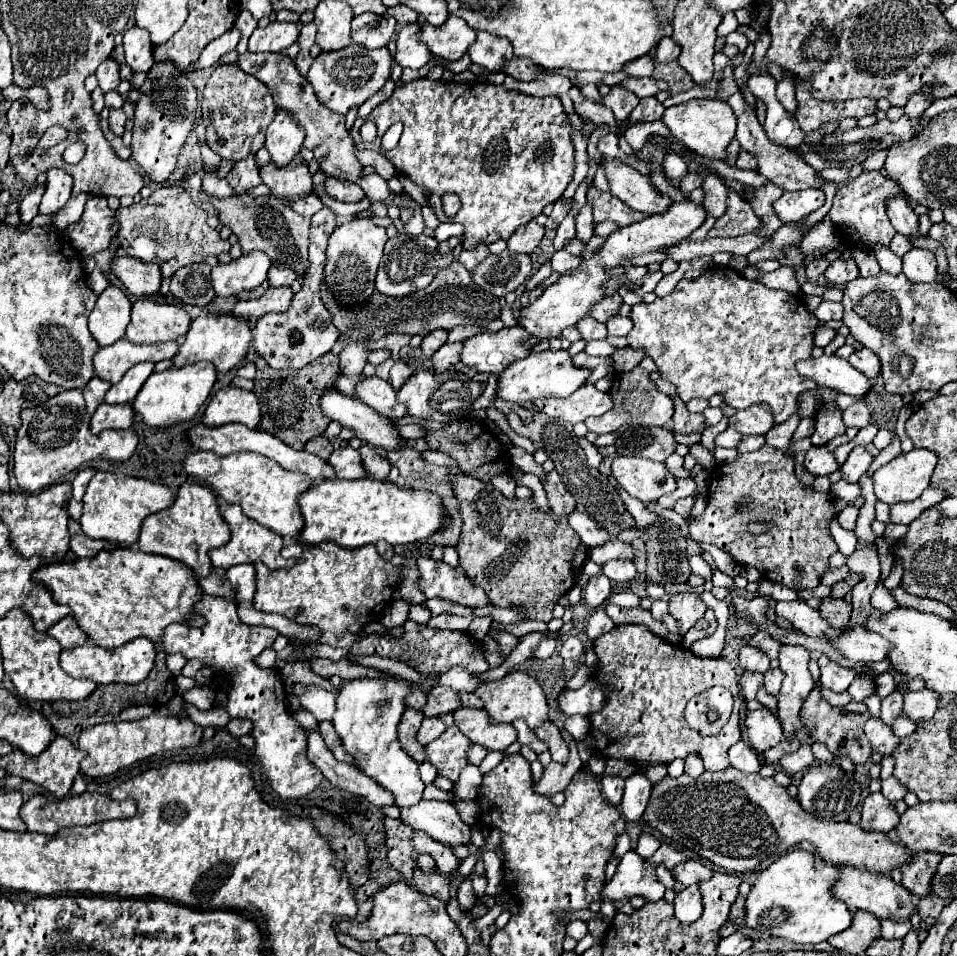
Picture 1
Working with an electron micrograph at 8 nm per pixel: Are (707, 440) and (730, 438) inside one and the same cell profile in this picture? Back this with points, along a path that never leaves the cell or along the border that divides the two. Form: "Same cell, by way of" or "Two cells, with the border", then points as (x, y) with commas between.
Two cells, with the border (716, 447), (715, 438), (719, 434), (721, 434), (721, 432), (725, 432), (725, 430), (729, 428)

